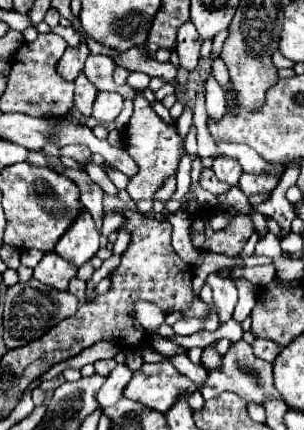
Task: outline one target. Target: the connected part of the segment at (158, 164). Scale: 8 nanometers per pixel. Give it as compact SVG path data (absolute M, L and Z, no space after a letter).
M137 90L133 98L133 116L125 128L125 148L133 156L133 160L139 164L139 174L129 180L127 192L129 196L139 202L139 200L153 200L153 194L163 186L163 182L177 172L177 164L181 158L181 148L183 140L177 134L177 128L167 126L149 106L145 96L141 94L143 90Z

